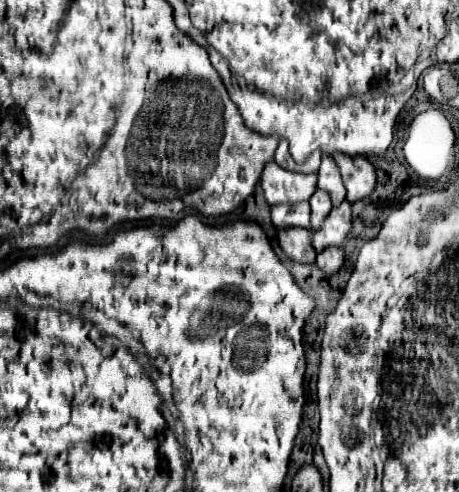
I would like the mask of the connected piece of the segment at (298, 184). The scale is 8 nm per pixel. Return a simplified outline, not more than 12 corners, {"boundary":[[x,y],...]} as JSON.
{"boundary":[[269,162],[261,188],[269,206],[303,202],[317,174],[293,174]]}

